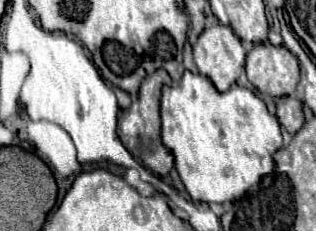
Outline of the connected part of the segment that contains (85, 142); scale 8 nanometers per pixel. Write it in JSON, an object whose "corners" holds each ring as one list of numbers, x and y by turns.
{"corners":[[62,32,38,34,26,42,26,56,30,58,30,72,20,90,20,104,32,120,48,120,62,126,78,150,78,162,110,160,124,168,138,168,156,188,158,180,142,168,124,148,116,134,118,102,114,90,102,80,92,60,88,60,78,42,68,40]]}

